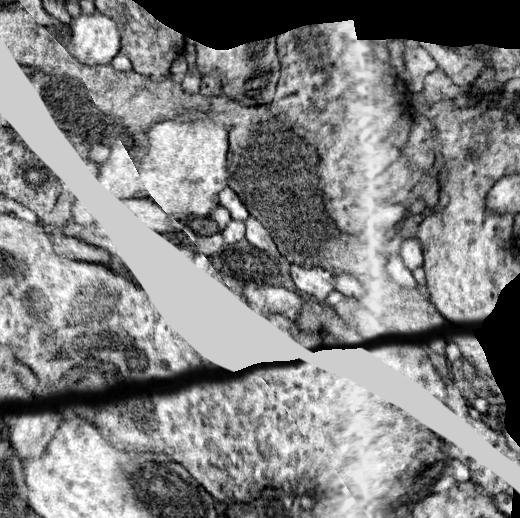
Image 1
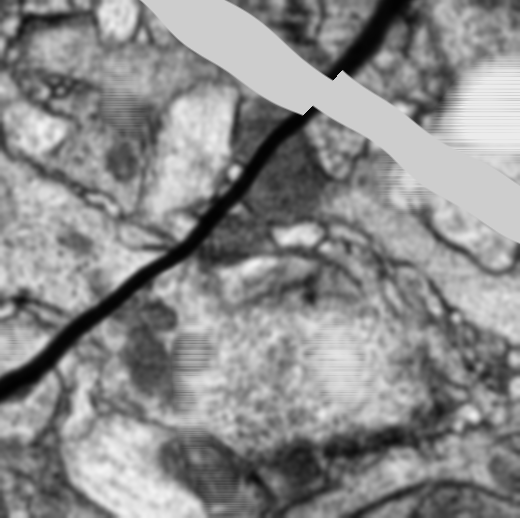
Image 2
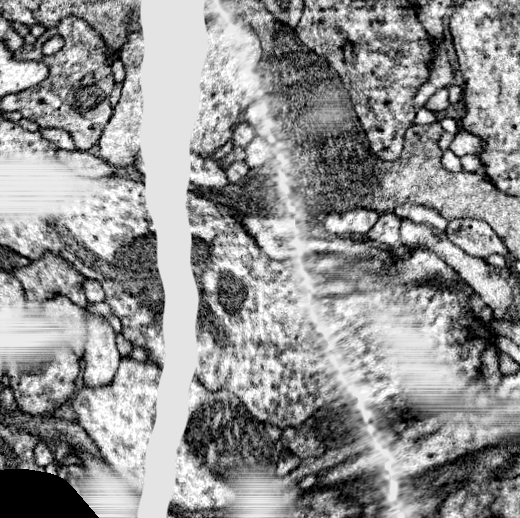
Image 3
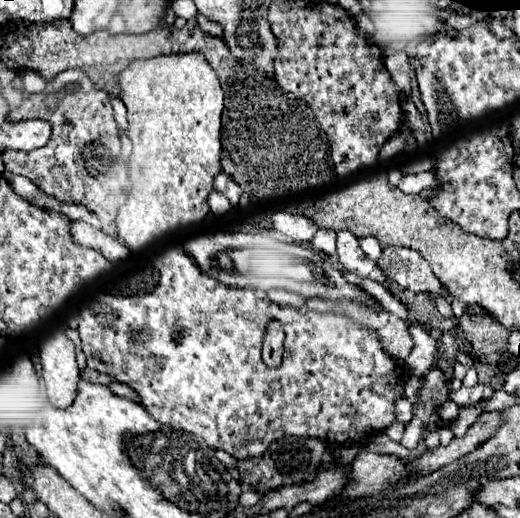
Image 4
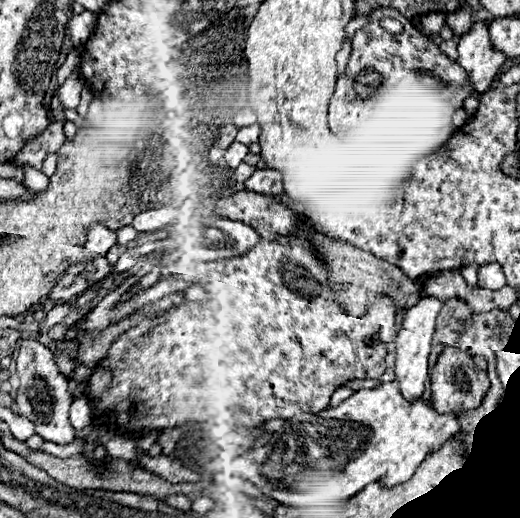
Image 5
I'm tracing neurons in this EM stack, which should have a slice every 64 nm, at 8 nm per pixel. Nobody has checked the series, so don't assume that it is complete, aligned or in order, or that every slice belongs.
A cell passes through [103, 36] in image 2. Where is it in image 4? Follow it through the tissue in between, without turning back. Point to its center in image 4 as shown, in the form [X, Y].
[93, 5]

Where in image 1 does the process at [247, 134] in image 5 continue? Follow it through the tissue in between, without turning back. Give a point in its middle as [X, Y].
[221, 216]

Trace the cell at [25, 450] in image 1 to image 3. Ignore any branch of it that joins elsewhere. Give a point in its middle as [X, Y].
[102, 360]

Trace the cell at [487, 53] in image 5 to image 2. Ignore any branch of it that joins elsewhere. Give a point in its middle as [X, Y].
[30, 132]

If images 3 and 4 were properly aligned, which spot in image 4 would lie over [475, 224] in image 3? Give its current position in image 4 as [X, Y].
[410, 256]

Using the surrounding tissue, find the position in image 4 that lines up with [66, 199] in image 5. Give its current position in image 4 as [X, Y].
[376, 190]

